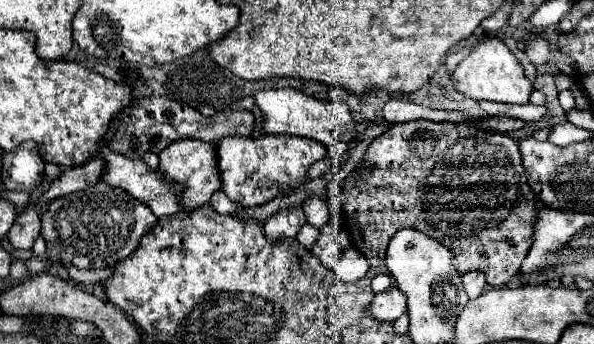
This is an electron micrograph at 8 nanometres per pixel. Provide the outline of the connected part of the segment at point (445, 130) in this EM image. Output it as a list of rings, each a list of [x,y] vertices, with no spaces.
[[[416,120],[416,122],[402,122],[402,124],[392,124],[388,128],[388,132],[384,132],[382,136],[378,136],[366,150],[364,158],[358,167],[372,168],[368,174],[358,176],[358,178],[348,178],[342,182],[342,192],[338,192],[336,202],[342,208],[342,216],[344,216],[344,226],[346,232],[350,236],[350,242],[356,250],[360,250],[364,254],[364,258],[368,260],[370,266],[384,266],[384,258],[386,258],[386,248],[388,242],[392,240],[392,236],[396,234],[396,230],[402,228],[414,228],[420,230],[428,236],[432,236],[436,242],[444,244],[446,248],[450,248],[450,252],[454,252],[456,256],[456,272],[466,274],[472,270],[484,272],[486,274],[486,282],[494,288],[500,288],[504,284],[508,284],[522,268],[524,256],[528,254],[528,248],[532,246],[532,222],[536,222],[536,196],[532,194],[530,186],[528,186],[528,178],[522,166],[522,158],[520,158],[520,150],[514,138],[510,138],[508,134],[500,134],[500,132],[492,132],[486,128],[478,128],[472,124],[446,124],[446,122],[428,122],[428,120]]]

